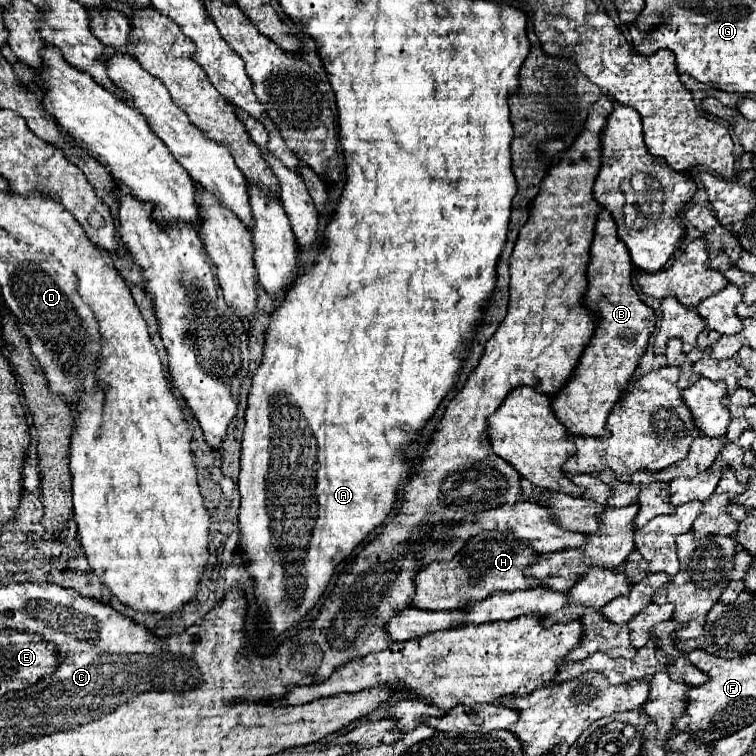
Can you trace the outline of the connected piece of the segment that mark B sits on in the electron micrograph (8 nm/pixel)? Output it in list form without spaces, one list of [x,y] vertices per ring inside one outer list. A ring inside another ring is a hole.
[[[602,210],[596,218],[586,276],[588,290],[584,296],[584,306],[594,312],[596,330],[564,388],[552,398],[552,410],[570,434],[600,438],[608,434],[606,418],[624,394],[656,326],[654,310],[640,302],[636,290],[632,288],[632,260],[628,248],[618,238],[616,224],[608,210]]]

